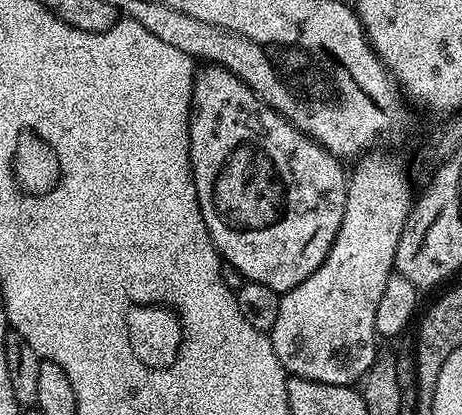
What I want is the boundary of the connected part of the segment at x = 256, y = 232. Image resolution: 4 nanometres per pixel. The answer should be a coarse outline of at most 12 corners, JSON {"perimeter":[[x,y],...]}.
{"perimeter":[[226,67],[189,160],[222,260],[284,293],[345,216],[342,160]]}

